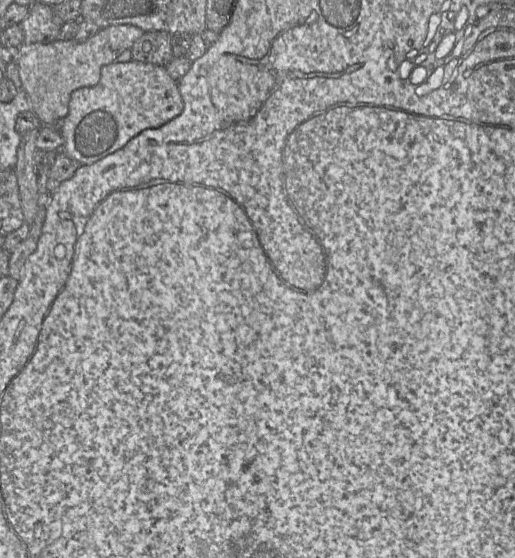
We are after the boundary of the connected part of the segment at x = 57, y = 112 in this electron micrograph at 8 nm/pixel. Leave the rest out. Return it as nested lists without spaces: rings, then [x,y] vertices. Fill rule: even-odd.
[[[113,25],[100,29],[85,42],[55,40],[51,43],[23,43],[19,47],[18,69],[22,89],[28,97],[31,110],[42,125],[59,124],[67,116],[72,92],[93,87],[101,78],[101,69],[113,63],[125,50],[131,49],[144,31],[134,25]]]

